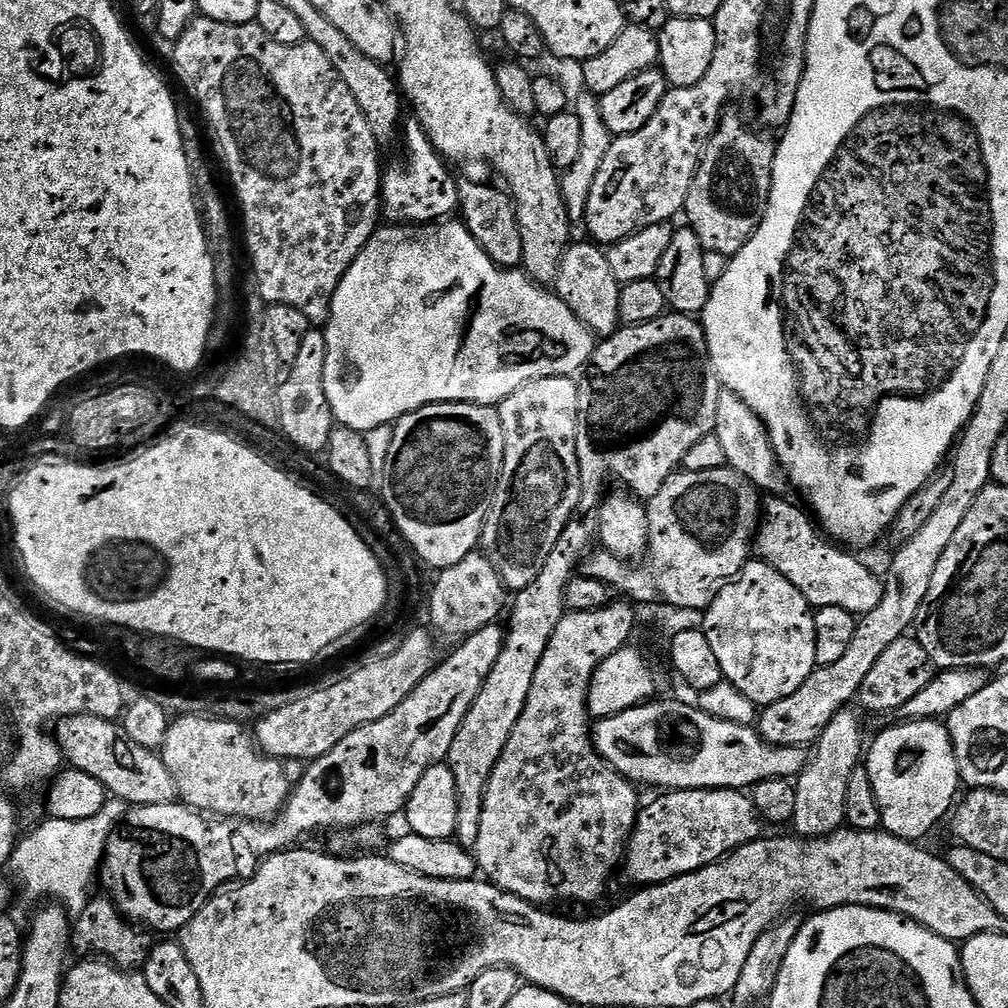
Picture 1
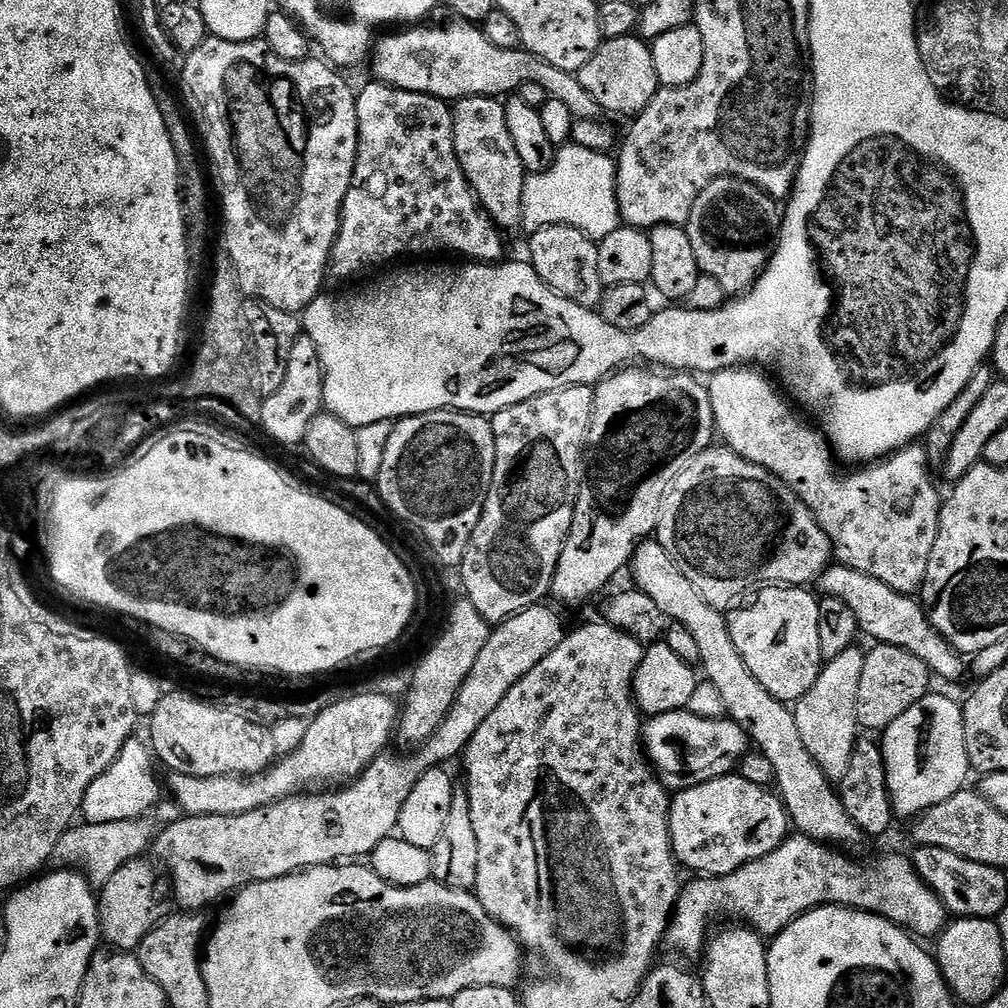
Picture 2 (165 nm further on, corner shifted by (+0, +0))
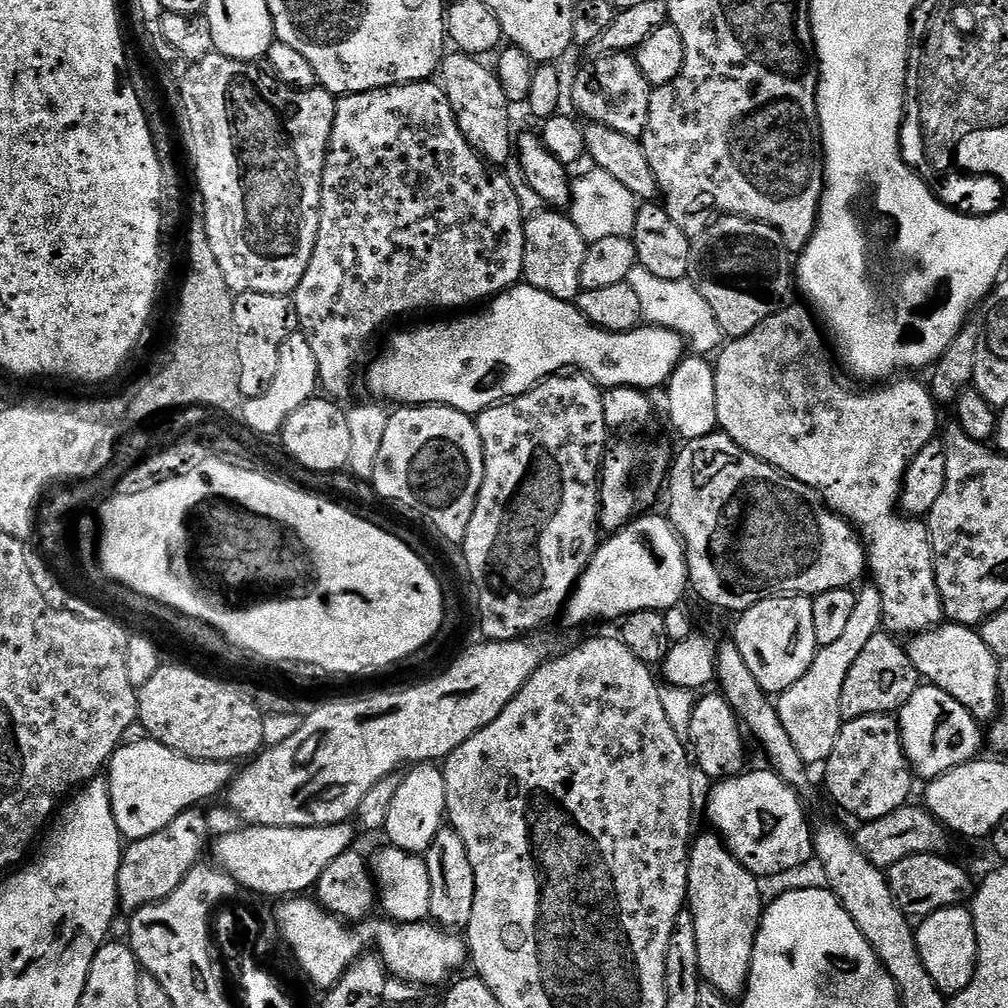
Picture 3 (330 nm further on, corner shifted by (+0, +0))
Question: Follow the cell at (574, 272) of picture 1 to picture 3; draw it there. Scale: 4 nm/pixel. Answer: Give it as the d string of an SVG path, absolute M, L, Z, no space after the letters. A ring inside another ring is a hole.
M541 210L529 215L524 222L524 237L523 279L526 283L559 300L575 301L582 291L582 262L586 262L589 241L582 238L582 230L574 226L571 215L560 210Z

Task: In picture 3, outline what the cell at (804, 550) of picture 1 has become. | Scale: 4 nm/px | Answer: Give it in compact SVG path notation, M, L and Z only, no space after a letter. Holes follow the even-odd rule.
M941 622L924 632L915 633L907 641L906 647L921 681L962 702L974 719L981 722L996 719L1000 710L1001 661L992 653L990 646L986 646L975 627Z

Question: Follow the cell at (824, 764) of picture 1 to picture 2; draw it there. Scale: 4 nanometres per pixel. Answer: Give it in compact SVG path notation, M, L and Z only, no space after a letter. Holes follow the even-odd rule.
M853 646L838 654L838 658L827 661L820 669L818 682L814 682L808 693L794 704L798 734L802 734L806 750L810 750L810 758L818 762L818 766L833 782L840 781L846 774L850 754L858 739L854 702L858 698L858 681L862 678L864 653L863 647Z

